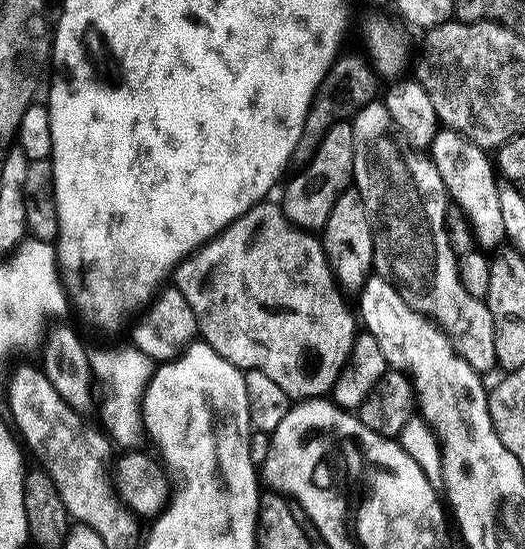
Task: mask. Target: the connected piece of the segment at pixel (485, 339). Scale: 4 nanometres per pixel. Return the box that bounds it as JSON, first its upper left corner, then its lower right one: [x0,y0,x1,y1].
[350,101,495,373]

